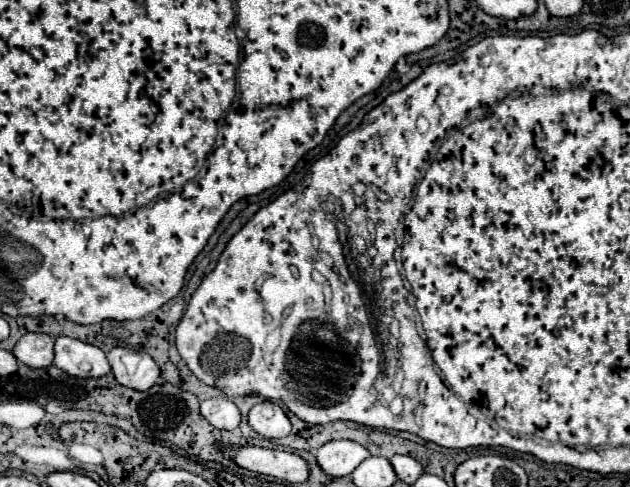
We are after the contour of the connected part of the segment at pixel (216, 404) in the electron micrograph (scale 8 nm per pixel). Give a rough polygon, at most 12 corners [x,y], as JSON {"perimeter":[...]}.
{"perimeter":[[229,398],[201,402],[201,414],[219,430],[237,430],[239,408]]}

